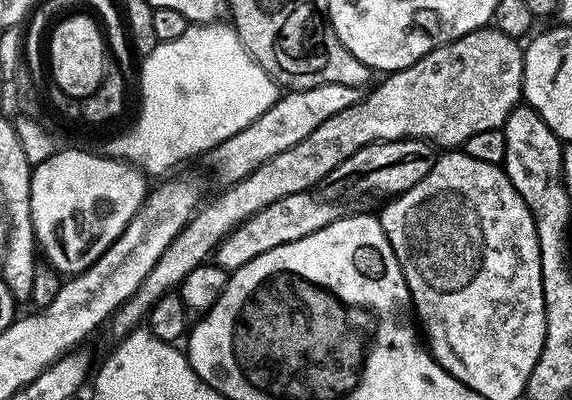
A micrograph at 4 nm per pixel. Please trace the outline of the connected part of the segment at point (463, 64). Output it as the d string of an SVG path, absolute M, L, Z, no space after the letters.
M484 27L438 45L409 67L388 72L384 76L387 78L372 93L364 92L356 105L345 107L345 111L337 111L337 115L325 119L325 123L321 123L317 131L305 135L301 143L289 147L289 151L281 151L281 155L273 155L273 159L269 159L269 163L261 163L261 167L257 167L253 175L241 179L235 185L226 186L208 205L206 202L192 217L191 222L177 234L173 243L165 247L165 255L161 255L161 259L153 263L153 271L145 275L141 287L137 287L135 294L116 313L111 314L109 326L111 325L112 335L115 339L128 337L150 313L153 303L157 303L159 297L178 290L185 275L189 275L193 267L204 264L214 254L217 246L243 221L257 215L261 207L269 207L269 203L277 203L277 199L285 199L285 195L312 192L322 183L325 175L333 171L333 167L341 167L341 163L345 163L349 155L361 151L361 147L372 145L375 141L417 139L429 141L440 150L451 151L463 146L472 135L477 135L480 131L502 129L505 119L520 104L523 96L523 53L524 46L516 38L505 35L500 29Z

